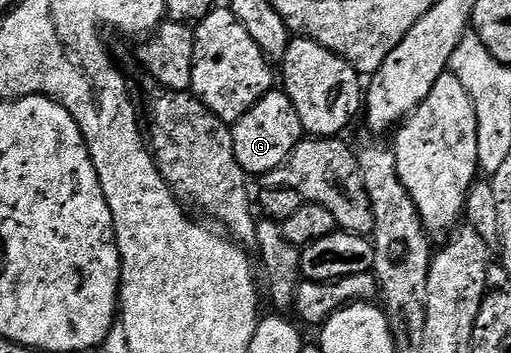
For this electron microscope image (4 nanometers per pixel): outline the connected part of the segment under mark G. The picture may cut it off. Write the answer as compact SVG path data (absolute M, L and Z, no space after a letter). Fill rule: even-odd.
M282 90L266 92L242 118L234 121L231 133L237 162L251 178L262 178L280 168L305 136L301 118L297 118L297 106Z

